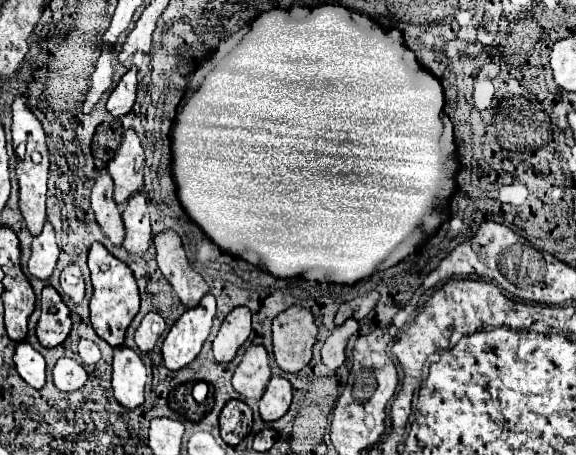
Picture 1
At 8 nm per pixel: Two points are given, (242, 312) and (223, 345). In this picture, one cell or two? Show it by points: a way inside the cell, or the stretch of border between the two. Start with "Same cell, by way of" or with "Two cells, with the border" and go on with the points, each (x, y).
Same cell, by way of (233, 329)

